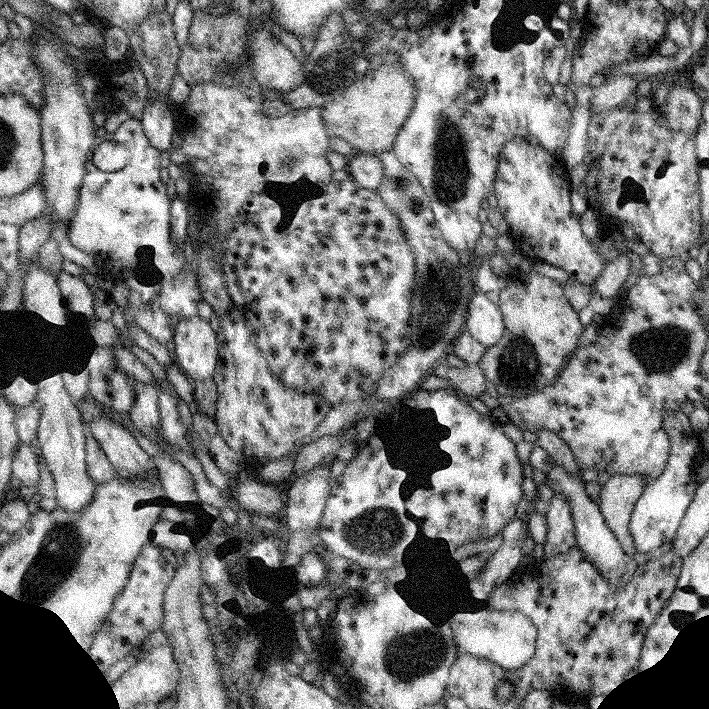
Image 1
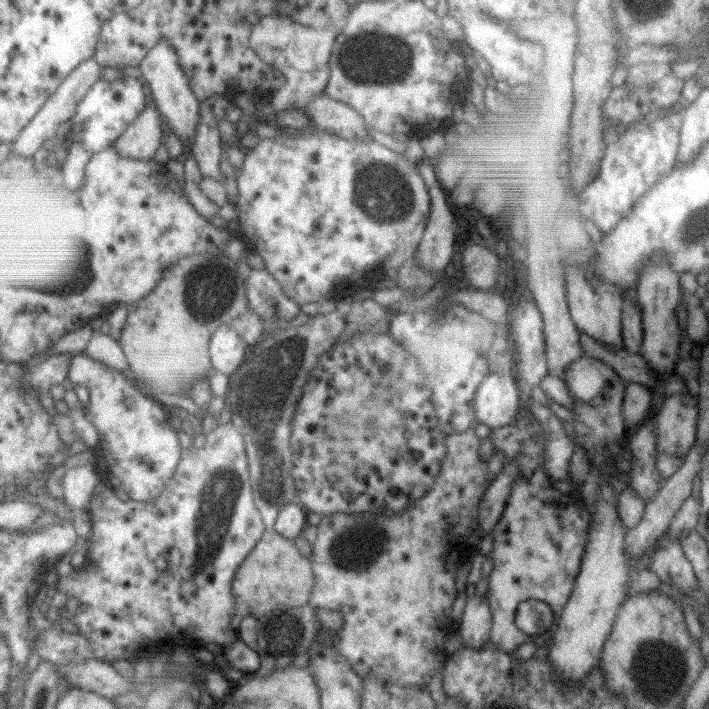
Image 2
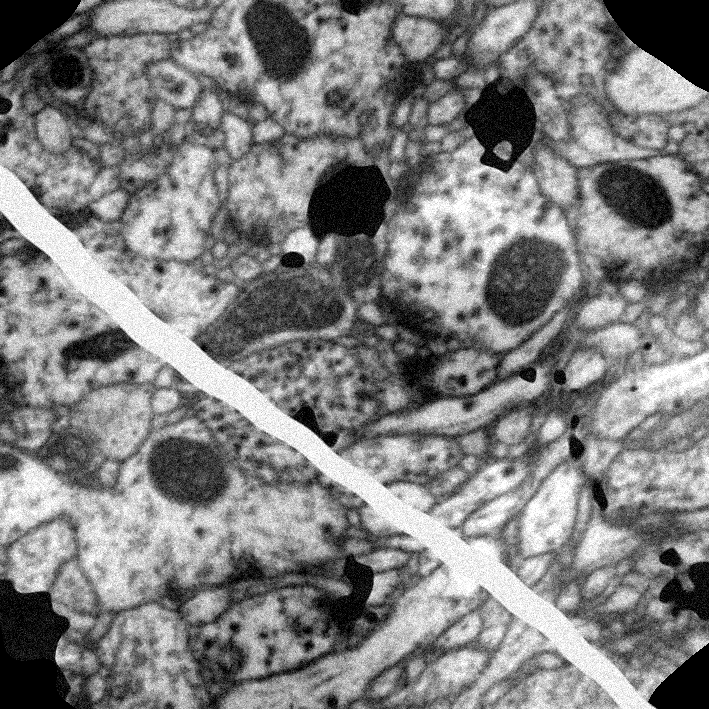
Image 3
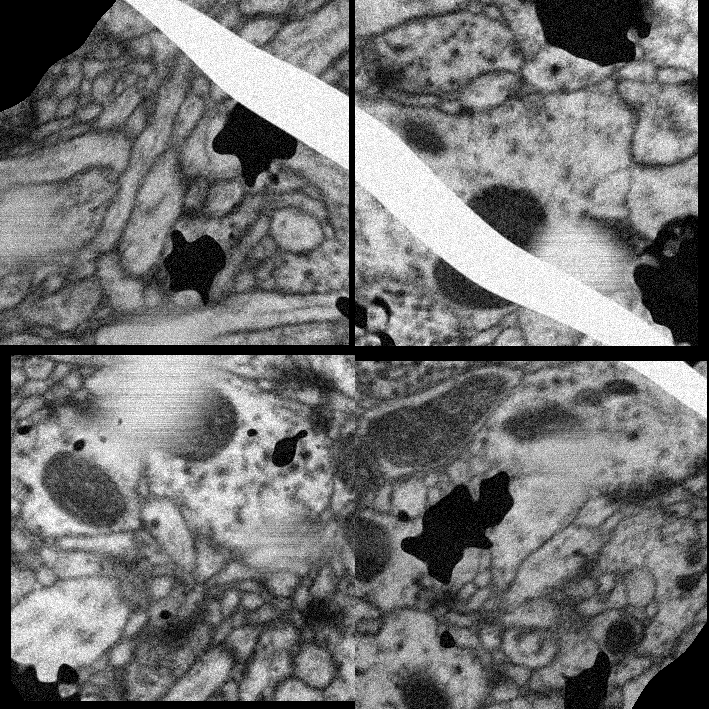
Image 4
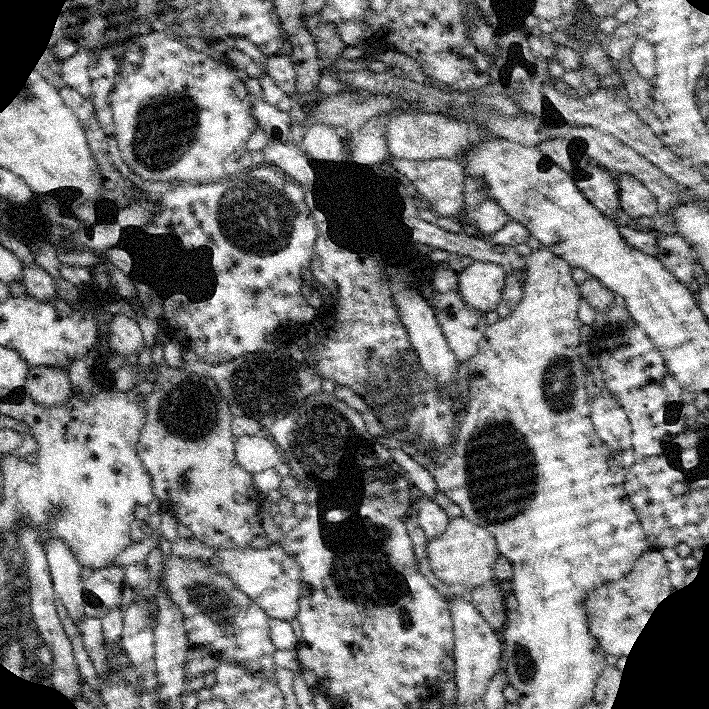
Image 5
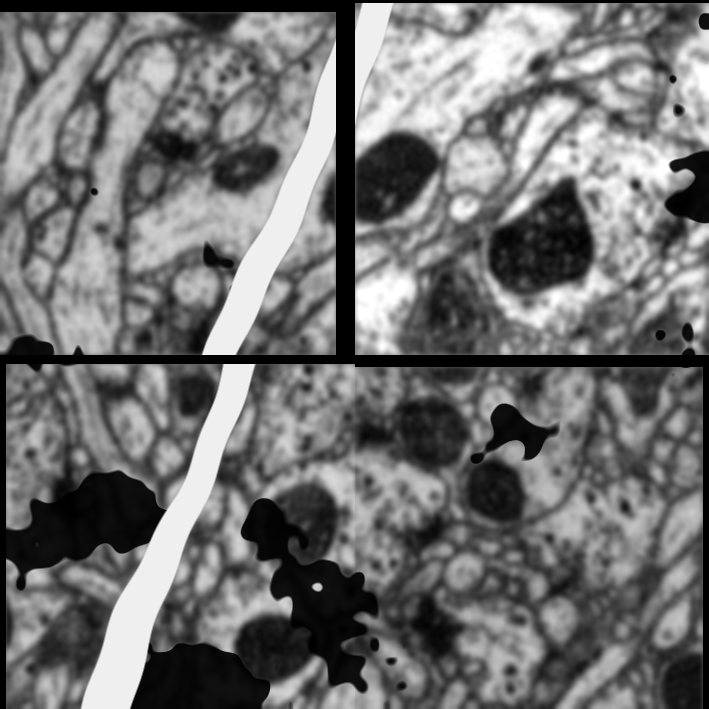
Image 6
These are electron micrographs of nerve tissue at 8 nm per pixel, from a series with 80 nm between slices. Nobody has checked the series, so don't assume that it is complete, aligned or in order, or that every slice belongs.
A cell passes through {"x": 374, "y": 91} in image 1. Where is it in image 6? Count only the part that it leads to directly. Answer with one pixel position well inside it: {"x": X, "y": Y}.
{"x": 476, "y": 164}

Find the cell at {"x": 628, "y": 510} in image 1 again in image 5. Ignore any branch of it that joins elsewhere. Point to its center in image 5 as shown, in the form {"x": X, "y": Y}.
{"x": 48, "y": 387}

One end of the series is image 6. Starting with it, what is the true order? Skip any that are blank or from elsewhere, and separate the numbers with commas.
6, 5, 4, 3, 2, 1

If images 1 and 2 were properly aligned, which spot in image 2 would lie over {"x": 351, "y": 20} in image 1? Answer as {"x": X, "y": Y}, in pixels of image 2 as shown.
{"x": 249, "y": 676}

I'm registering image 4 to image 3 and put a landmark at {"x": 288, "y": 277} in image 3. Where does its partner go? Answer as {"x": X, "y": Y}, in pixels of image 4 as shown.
{"x": 416, "y": 466}

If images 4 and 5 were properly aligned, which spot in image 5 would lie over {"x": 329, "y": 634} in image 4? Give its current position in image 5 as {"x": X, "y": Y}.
{"x": 84, "y": 385}

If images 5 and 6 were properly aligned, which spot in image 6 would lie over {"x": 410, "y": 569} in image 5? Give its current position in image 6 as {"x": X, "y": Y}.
{"x": 523, "y": 205}

